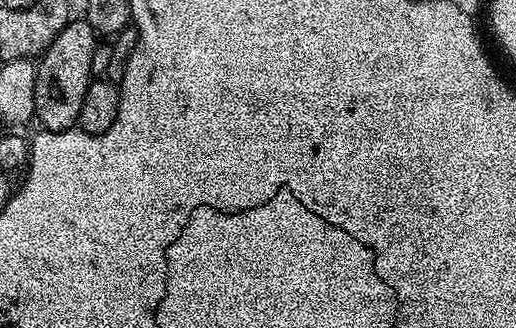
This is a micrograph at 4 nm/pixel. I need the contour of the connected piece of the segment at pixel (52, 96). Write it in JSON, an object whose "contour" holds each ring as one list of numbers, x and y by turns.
{"contour":[[72,19,62,28,60,35,46,48,37,62,36,99,34,100,34,116,42,129,53,133,63,133,65,129,74,129,80,115,80,103,84,103,84,91,88,91,92,80,92,55,96,44,96,34,91,25,84,19]]}

